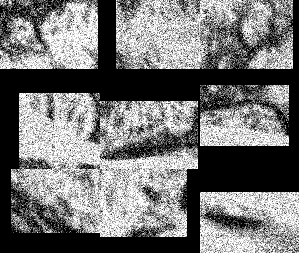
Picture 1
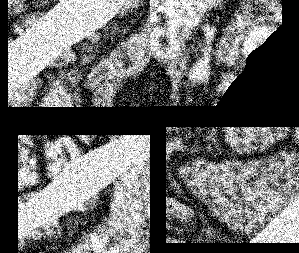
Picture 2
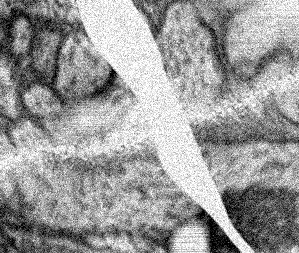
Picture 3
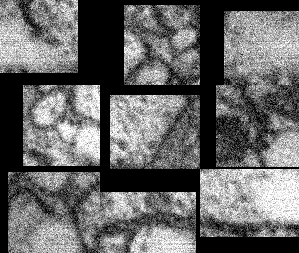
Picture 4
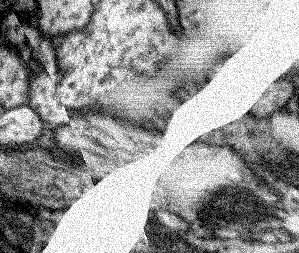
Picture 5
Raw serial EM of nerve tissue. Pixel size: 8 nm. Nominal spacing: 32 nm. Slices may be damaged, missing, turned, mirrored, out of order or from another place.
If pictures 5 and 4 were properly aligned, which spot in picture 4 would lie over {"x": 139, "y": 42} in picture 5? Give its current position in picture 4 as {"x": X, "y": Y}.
{"x": 146, "y": 100}

